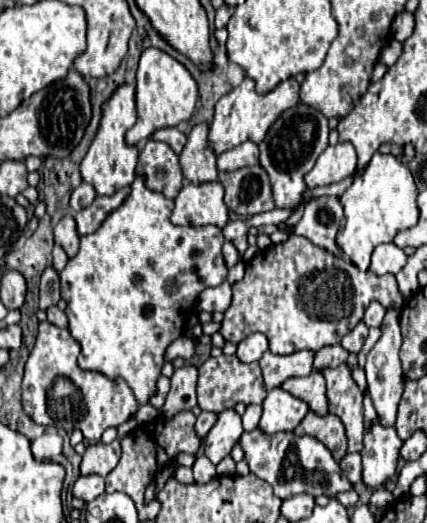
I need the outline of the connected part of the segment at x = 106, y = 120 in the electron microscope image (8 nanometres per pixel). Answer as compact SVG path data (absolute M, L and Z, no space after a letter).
M121 85L109 101L103 105L103 119L99 125L99 131L87 151L87 155L81 161L81 177L85 183L89 183L97 195L113 195L117 189L131 185L135 179L135 165L139 149L135 145L125 143L125 131L137 121L135 113L135 87L133 85Z

